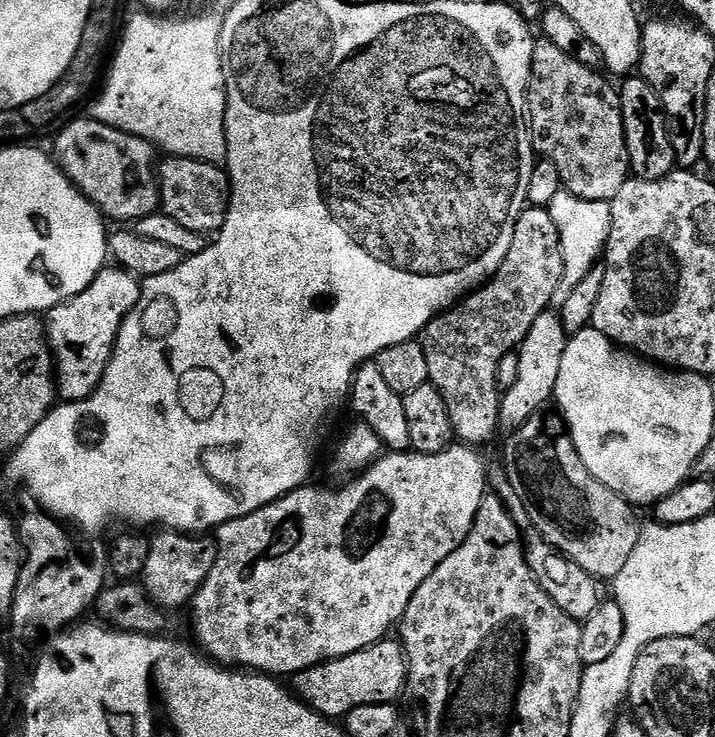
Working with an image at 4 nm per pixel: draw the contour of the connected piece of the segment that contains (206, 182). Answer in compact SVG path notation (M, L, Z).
M168 156L158 164L160 182L160 208L174 222L205 234L215 234L226 222L228 203L232 197L232 181L227 171L219 164L201 160L185 160L178 156Z

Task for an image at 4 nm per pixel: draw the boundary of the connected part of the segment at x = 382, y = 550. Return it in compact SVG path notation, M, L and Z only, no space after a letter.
M463 442L453 443L438 454L422 454L415 450L389 451L381 455L379 460L375 460L369 468L351 477L345 483L348 484L345 488L301 486L272 504L262 506L237 520L221 524L214 532L216 561L210 574L206 574L206 582L202 582L190 605L192 632L197 640L195 643L218 664L267 674L273 678L291 678L310 666L318 666L327 660L354 654L366 646L377 644L379 640L385 639L391 633L388 631L391 628L393 631L404 617L406 606L410 606L410 598L416 593L418 586L422 586L422 582L426 582L426 578L434 574L436 567L446 562L450 554L454 554L454 550L466 538L466 534L470 534L474 526L478 506L482 506L482 498L490 488L489 465L484 464L483 458L476 452L479 451L475 447Z

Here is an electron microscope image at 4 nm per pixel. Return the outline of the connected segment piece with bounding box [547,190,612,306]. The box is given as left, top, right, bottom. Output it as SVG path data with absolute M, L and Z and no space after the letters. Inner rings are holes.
M561 190L547 209L554 218L554 226L558 226L558 238L562 242L562 282L558 282L558 290L554 290L552 299L553 305L558 306L566 302L566 297L577 288L578 282L582 282L582 278L601 263L612 225L612 206L607 200L594 202Z

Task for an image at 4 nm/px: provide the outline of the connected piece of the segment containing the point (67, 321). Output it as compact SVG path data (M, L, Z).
M106 266L86 290L46 313L48 344L56 366L56 390L64 402L88 400L100 385L124 319L138 302L141 281L119 266Z

